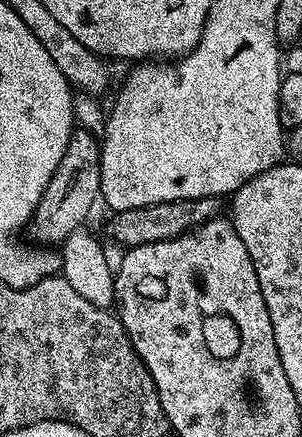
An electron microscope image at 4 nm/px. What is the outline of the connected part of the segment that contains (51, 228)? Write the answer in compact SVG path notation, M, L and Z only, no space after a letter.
M74 127L69 133L67 150L63 150L63 158L59 166L55 166L55 174L51 174L51 182L47 182L47 190L43 190L43 198L39 198L39 206L35 206L33 219L27 225L27 232L33 235L32 243L64 244L76 228L86 223L85 219L100 195L101 145L98 137L85 128Z

